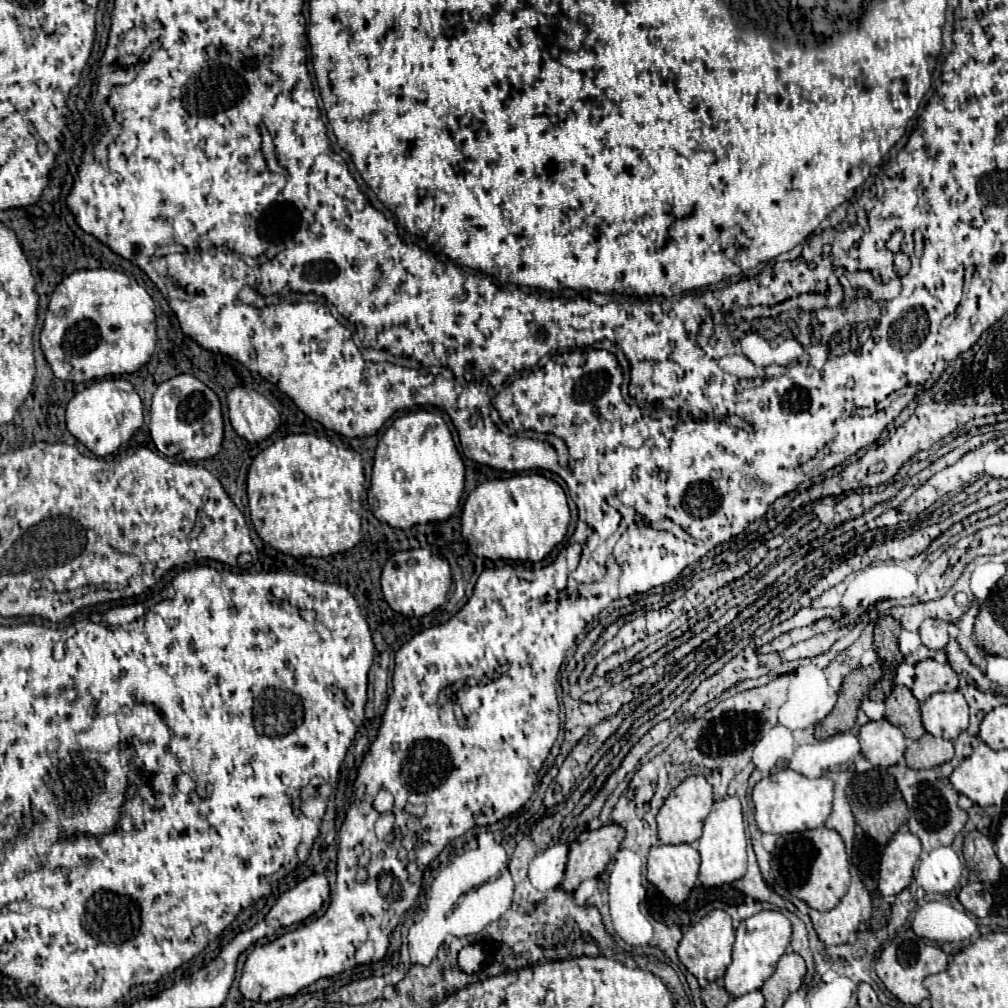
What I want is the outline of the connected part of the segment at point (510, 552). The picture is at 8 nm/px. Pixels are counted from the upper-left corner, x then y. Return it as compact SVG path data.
M516 475L480 483L462 509L462 535L469 549L492 561L542 561L564 539L568 523L570 509L564 489L544 475Z

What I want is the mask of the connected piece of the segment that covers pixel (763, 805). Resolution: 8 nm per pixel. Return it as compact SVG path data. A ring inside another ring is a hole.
M792 769L772 773L762 781L758 781L752 791L756 823L762 833L774 833L774 835L786 835L822 827L832 811L832 795L834 795L834 781L828 777L808 779Z

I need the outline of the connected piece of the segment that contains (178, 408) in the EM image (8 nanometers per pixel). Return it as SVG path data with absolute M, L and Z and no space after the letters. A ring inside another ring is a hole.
M176 375L158 385L152 399L150 437L156 449L166 457L184 453L184 461L200 461L214 457L222 447L224 421L218 395L192 375Z

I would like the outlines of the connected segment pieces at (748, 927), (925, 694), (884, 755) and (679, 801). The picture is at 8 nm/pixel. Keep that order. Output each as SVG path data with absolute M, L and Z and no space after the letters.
M760 911L742 921L736 929L736 943L732 951L732 963L724 975L724 987L732 997L758 991L762 983L776 971L778 959L786 953L792 937L792 923L780 911Z
M926 659L916 665L916 681L912 693L920 703L924 703L932 693L956 689L958 689L958 675L950 665L940 665L934 659Z
M868 721L860 729L860 747L862 755L874 767L892 767L904 759L906 737L898 727L888 721Z
M702 775L684 779L672 793L670 797L664 801L664 805L660 807L660 813L656 817L658 821L658 839L664 845L680 845L680 843L694 843L700 839L702 835L702 825L704 819L710 813L712 807L712 787L706 779L702 779Z

